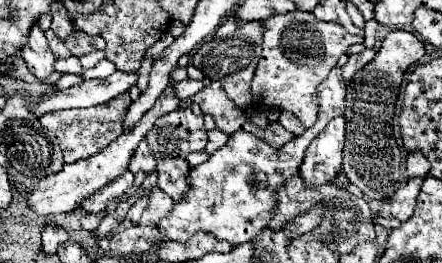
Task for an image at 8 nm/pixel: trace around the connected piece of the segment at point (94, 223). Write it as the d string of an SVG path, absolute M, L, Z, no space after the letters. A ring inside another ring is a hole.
M103 210L103 212L97 212L97 214L85 214L85 216L81 216L81 226L85 228L85 230L97 230L97 226L99 226L99 222L107 216L109 212L107 210Z

